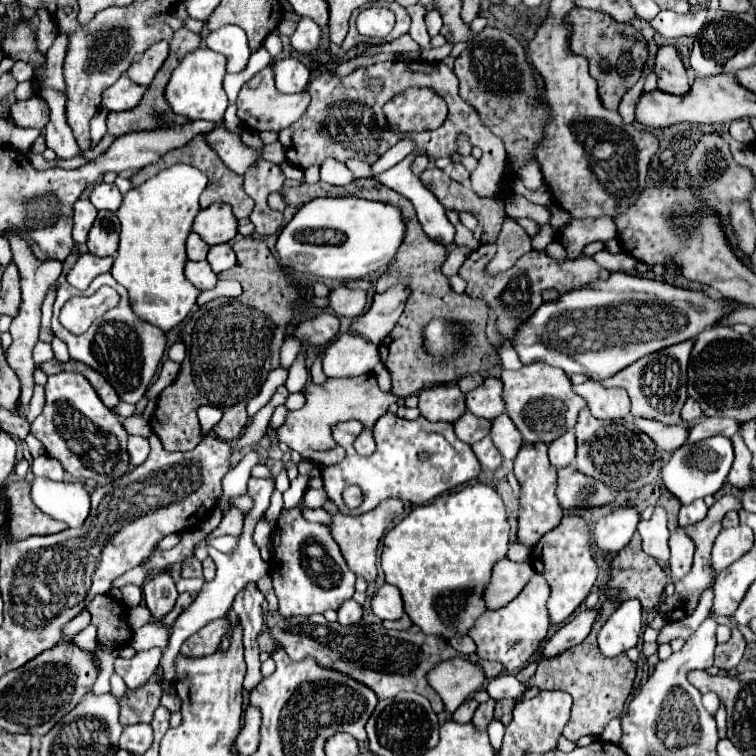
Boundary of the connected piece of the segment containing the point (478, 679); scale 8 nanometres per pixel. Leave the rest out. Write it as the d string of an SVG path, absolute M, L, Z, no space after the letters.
M454 658L440 662L426 674L426 682L436 690L444 702L446 712L454 712L466 698L478 692L484 684L484 674L468 660Z

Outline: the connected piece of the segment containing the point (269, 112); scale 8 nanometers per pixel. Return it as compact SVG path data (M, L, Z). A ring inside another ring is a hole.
M273 62L259 71L250 82L246 82L242 86L242 90L238 94L238 100L236 100L236 106L252 116L252 118L246 120L246 126L258 124L260 128L266 128L266 130L272 130L272 132L280 132L280 130L288 128L292 122L296 122L304 115L311 97L307 91L291 95L278 92L274 83Z

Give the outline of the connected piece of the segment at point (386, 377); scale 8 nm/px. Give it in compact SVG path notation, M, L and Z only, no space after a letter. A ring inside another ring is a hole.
M382 362L376 364L376 366L373 369L373 374L376 377L381 390L389 392L392 387L391 376Z

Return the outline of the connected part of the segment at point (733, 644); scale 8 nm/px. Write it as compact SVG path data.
M713 614L711 616L715 618L717 623L725 624L732 628L732 638L726 644L718 644L716 650L714 650L714 666L720 668L722 672L730 672L740 662L740 658L744 654L744 648L746 648L746 640L738 632L738 628L730 622L729 617L715 616Z

